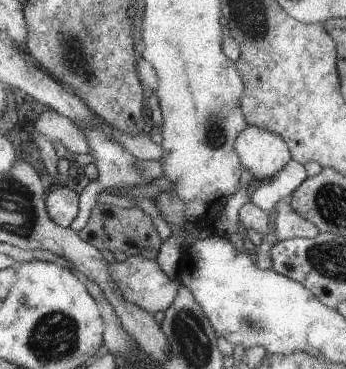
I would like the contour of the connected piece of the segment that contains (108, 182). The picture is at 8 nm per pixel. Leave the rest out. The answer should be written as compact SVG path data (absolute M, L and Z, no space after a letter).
M88 126L80 127L83 136L86 138L89 153L93 157L93 163L97 168L97 177L92 182L84 182L79 187L80 190L80 206L77 211L77 217L70 222L68 228L73 232L80 231L84 224L87 222L92 204L95 201L99 192L102 192L104 188L128 188L132 186L143 186L147 184L151 179L143 176L141 171L135 166L138 161L134 156L131 156L128 151L124 150L121 143L118 143L114 138L107 136L102 130L96 128L89 128Z

